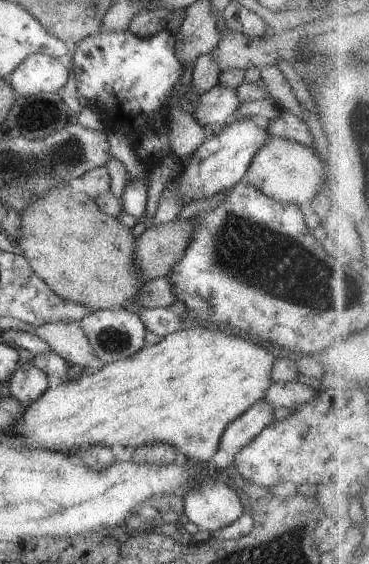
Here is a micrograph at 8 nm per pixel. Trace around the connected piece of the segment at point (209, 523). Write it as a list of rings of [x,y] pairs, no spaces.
[[[208,478],[199,483],[196,481],[194,490],[183,498],[184,503],[184,521],[192,522],[197,525],[200,530],[208,530],[210,533],[217,531],[231,524],[234,524],[244,513],[243,502],[241,502],[236,492],[231,490],[233,486],[229,486],[225,482],[225,478]]]

